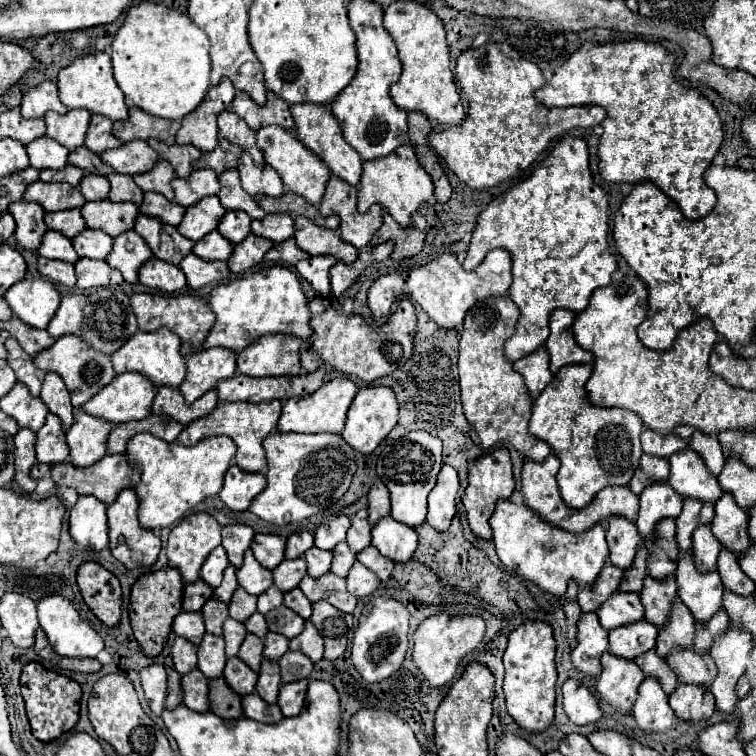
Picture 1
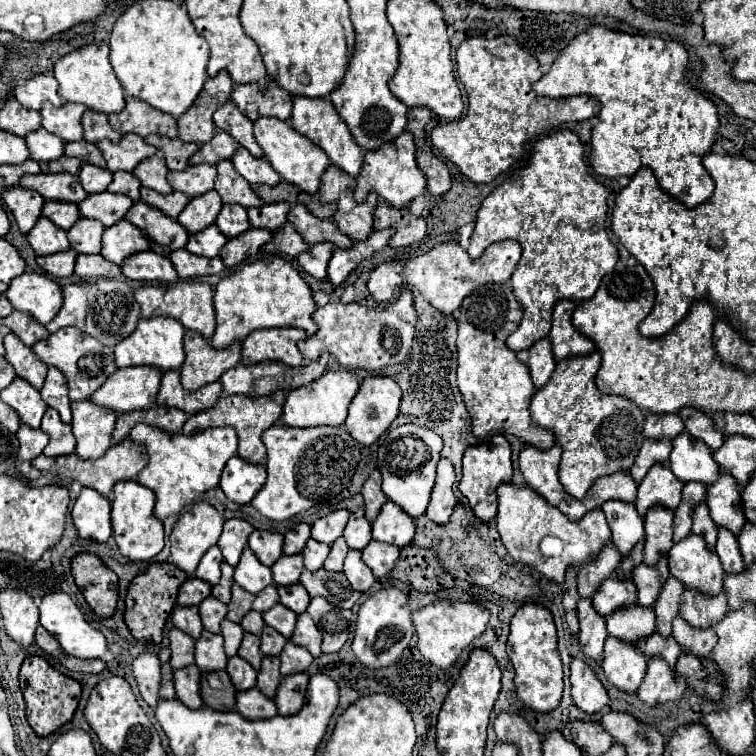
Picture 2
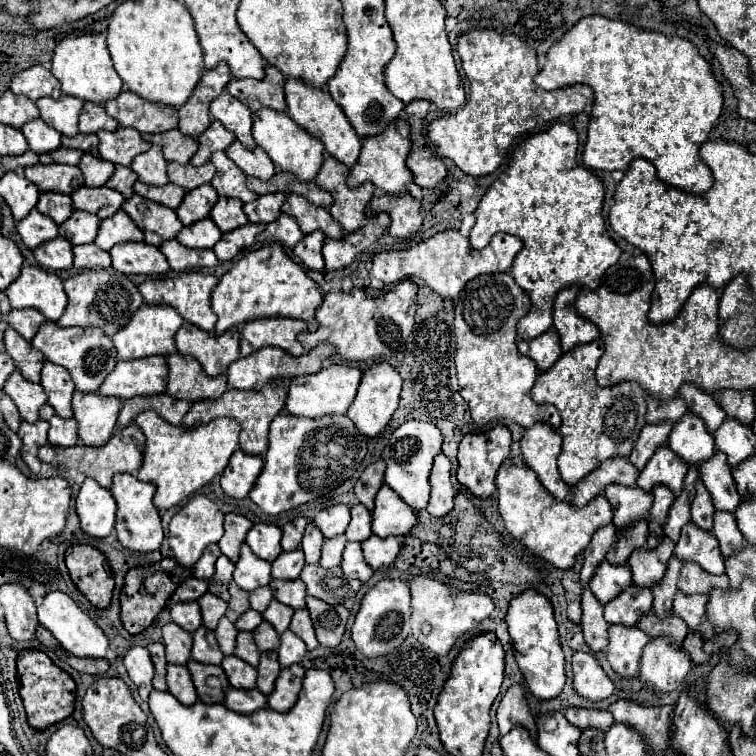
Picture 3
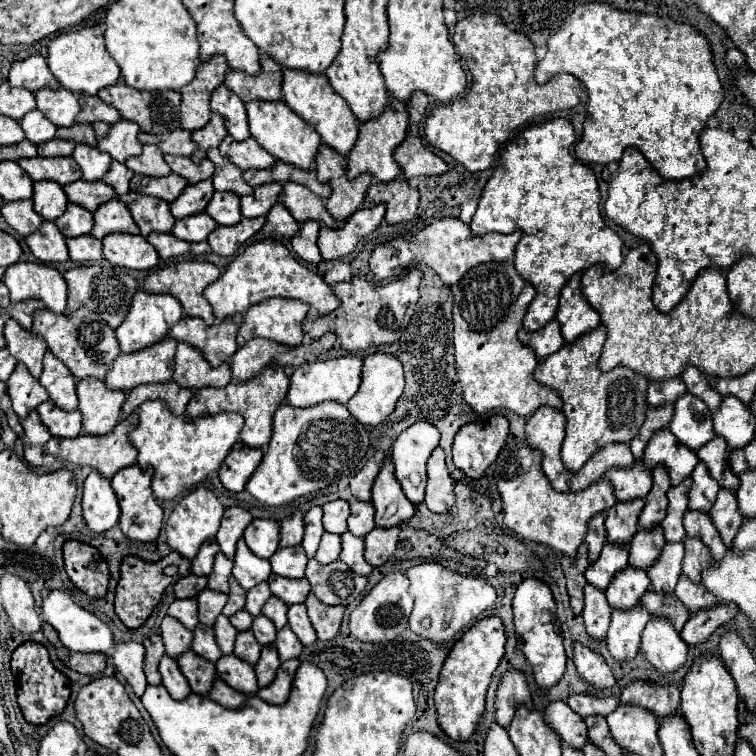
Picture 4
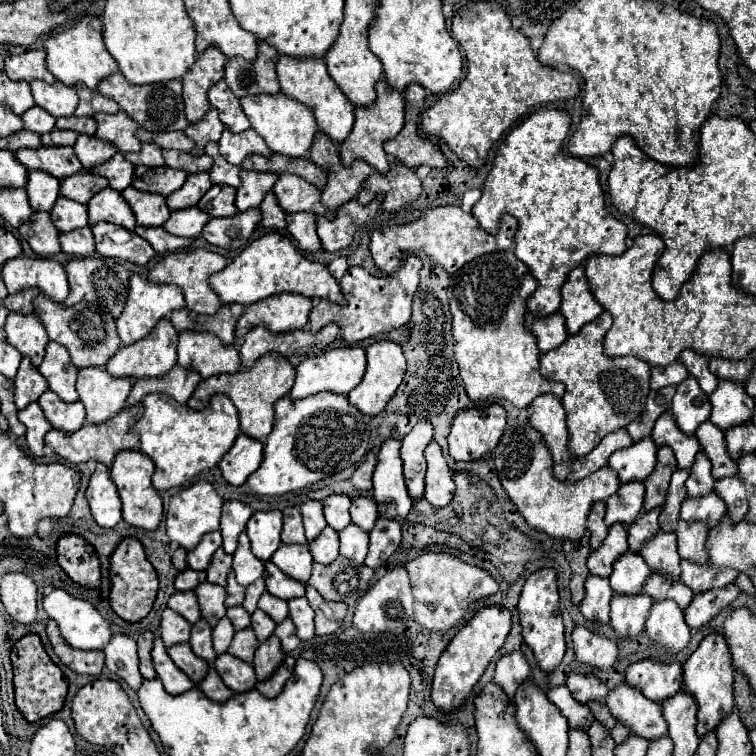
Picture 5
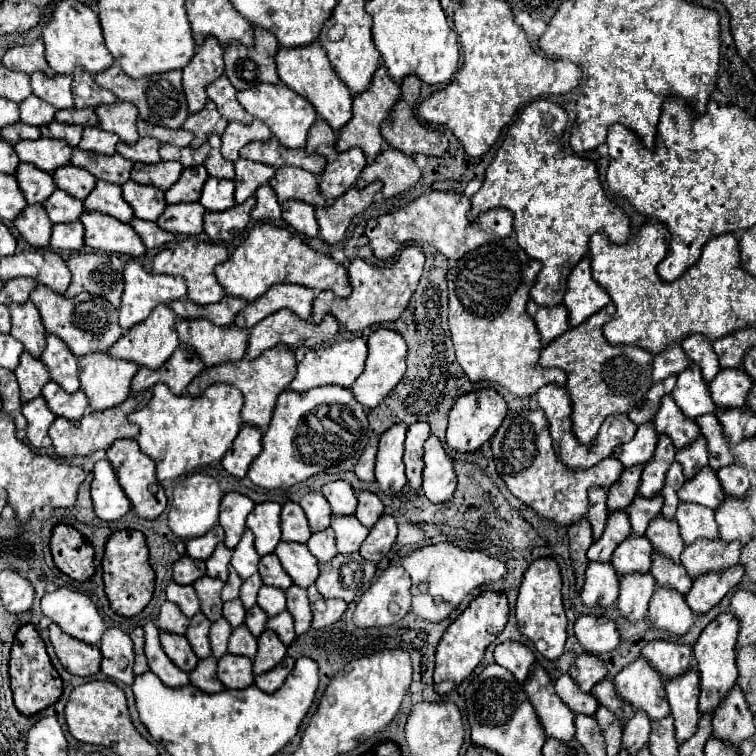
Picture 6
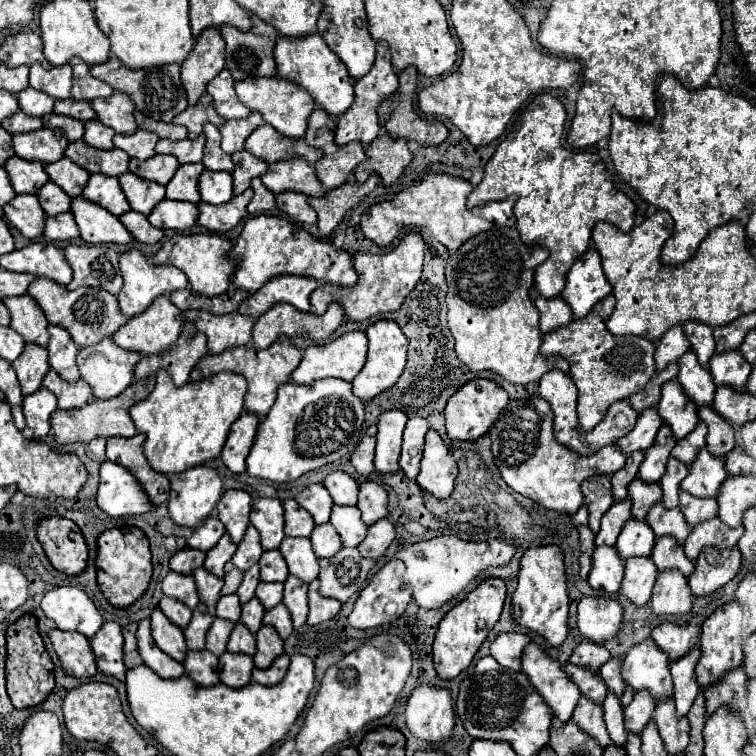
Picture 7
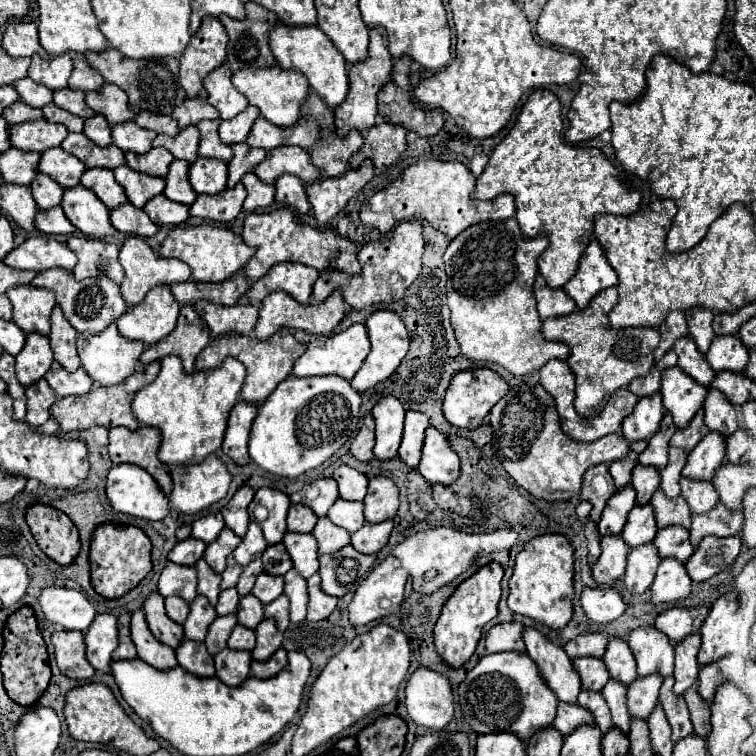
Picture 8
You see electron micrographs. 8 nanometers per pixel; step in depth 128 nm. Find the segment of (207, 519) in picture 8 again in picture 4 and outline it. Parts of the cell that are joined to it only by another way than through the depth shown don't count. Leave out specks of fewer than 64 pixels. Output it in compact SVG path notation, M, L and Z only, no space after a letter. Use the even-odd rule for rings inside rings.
M216 538L206 540L206 542L202 544L202 548L198 550L198 554L194 556L194 560L192 560L192 568L190 568L192 574L196 574L196 576L208 576L208 574L212 572L214 556L216 556L218 550L220 550L220 548L218 548Z

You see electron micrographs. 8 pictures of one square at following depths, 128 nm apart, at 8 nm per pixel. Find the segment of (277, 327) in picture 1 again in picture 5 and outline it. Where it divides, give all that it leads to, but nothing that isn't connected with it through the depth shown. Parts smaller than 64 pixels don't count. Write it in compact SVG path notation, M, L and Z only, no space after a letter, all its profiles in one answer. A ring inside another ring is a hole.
M268 232L248 244L224 270L210 276L210 284L214 292L218 292L224 304L254 304L262 298L280 292L294 292L304 294L310 298L322 298L330 302L342 304L344 296L340 290L338 280L330 274L330 270L314 260L308 260L304 252L300 252L292 240L280 232Z

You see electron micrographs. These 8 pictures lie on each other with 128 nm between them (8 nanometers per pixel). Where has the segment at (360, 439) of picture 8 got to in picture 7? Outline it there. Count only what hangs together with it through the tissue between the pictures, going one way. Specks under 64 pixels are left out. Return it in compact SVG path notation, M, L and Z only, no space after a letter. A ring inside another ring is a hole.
M368 426L366 434L362 436L360 444L356 446L350 462L354 464L356 472L358 474L370 474L374 472L374 464L372 464L372 458L374 458L374 444L376 444L376 426Z

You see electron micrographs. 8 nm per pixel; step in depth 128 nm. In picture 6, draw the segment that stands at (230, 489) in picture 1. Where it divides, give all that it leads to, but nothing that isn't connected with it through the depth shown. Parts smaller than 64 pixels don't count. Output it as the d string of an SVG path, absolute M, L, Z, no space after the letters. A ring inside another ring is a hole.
M242 426L238 432L232 448L222 458L222 466L226 472L230 472L236 478L244 478L248 472L248 466L262 450L262 432L254 426Z

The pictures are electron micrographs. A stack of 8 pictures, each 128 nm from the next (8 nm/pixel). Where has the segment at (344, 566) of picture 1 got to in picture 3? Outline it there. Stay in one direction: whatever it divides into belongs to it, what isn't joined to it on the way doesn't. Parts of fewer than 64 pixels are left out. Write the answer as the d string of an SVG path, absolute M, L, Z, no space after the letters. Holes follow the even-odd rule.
M344 534L324 540L320 566L324 566L324 568L340 566L340 562L342 562L342 552L344 552L344 544L346 544L346 536L344 536Z

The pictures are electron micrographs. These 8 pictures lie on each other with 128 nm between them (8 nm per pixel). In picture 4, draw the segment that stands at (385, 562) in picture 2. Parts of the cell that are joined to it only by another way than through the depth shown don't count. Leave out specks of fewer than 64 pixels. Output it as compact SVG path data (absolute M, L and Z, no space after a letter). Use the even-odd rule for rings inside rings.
M374 528L368 536L366 536L366 560L368 564L382 566L396 550L398 544L398 532L400 528Z

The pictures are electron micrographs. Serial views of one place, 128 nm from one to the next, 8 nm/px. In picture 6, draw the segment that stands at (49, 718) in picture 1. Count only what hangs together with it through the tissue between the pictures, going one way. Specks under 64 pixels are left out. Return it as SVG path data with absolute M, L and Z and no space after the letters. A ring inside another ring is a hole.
M34 624L20 626L14 636L14 646L10 652L10 686L12 686L12 694L14 694L14 706L26 716L32 716L32 714L48 708L62 694L62 680L60 680L58 672L54 670L54 666L46 654L46 646L44 646L42 638L38 636Z

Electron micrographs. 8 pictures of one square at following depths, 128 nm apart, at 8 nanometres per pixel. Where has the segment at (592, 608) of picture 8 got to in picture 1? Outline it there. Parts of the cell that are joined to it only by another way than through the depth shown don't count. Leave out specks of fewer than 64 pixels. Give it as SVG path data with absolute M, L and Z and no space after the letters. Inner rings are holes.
M568 678L562 686L562 692L564 692L564 710L574 724L582 726L582 724L598 722L602 718L598 700L582 682Z

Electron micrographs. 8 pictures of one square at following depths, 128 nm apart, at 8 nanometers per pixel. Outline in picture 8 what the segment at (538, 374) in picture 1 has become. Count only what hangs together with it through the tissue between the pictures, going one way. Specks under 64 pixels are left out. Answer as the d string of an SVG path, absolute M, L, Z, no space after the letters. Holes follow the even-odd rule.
M540 274L536 276L534 286L536 286L534 296L536 296L538 312L540 312L542 320L546 320L550 316L566 316L576 310L574 300L562 288L550 288Z

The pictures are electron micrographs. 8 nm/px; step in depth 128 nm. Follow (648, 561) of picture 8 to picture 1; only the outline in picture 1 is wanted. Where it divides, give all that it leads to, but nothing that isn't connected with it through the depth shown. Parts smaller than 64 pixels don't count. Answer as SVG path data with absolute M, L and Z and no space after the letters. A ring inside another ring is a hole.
M610 652L602 654L602 674L598 676L596 688L600 696L608 700L620 714L628 714L632 710L642 680L644 674L634 660L626 660Z

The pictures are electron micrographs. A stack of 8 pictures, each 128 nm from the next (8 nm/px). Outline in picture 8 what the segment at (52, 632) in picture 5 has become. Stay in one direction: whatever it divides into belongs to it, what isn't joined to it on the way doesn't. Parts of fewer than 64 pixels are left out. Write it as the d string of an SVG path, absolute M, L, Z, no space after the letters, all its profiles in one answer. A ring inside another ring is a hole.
M54 632L52 634L56 664L62 674L76 680L94 676L94 668L86 660L86 646L82 632Z

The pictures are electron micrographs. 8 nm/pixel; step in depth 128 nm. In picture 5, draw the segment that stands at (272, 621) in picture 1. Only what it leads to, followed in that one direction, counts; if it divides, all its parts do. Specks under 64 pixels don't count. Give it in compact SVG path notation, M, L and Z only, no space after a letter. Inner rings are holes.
M264 592L258 600L258 608L264 610L274 622L280 622L282 618L288 616L288 602L276 596L270 596L270 592Z

